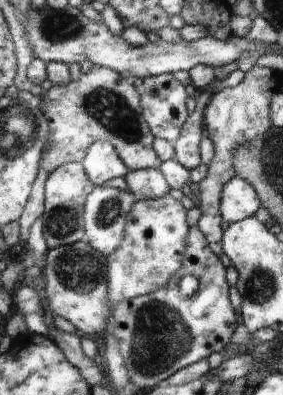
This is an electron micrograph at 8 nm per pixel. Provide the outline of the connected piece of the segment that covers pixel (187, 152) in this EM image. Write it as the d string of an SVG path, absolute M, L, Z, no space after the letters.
M203 96L197 100L194 112L188 117L187 125L183 128L180 140L175 144L178 159L188 170L200 165L200 150L198 144L202 140L202 113L205 109Z

